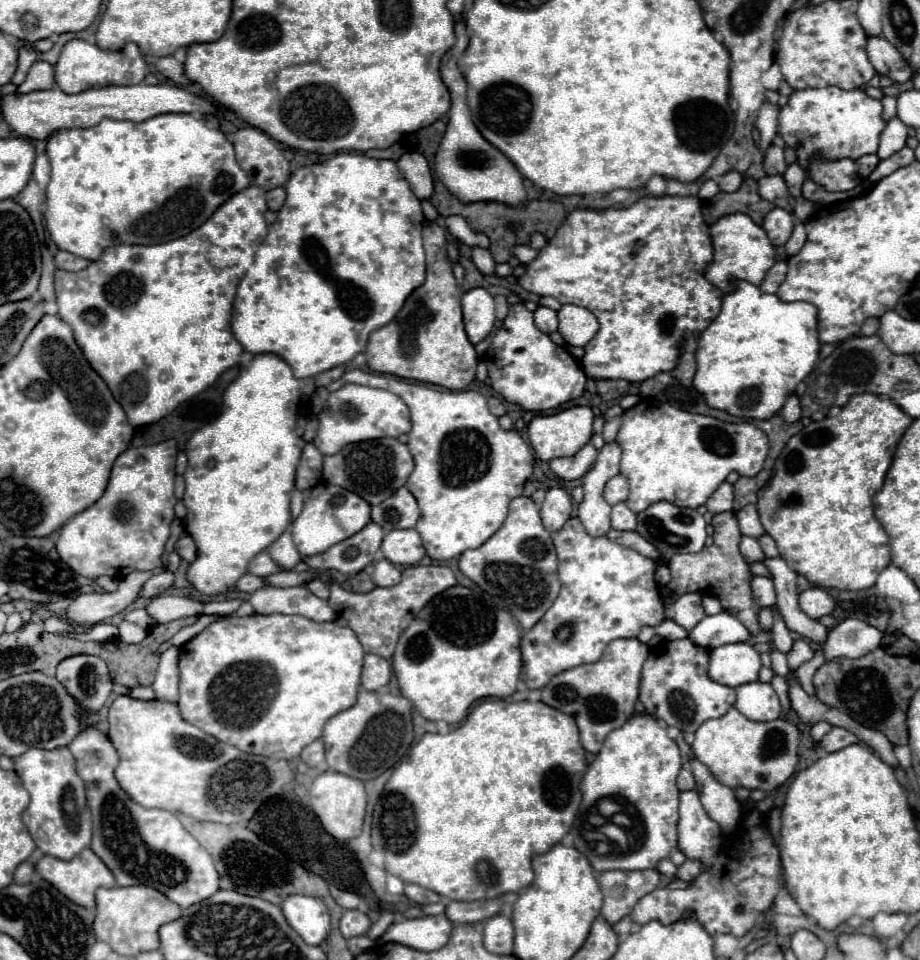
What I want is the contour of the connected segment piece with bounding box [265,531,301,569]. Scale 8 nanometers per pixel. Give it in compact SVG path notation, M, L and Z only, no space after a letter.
M285 531L277 541L273 541L267 549L269 557L281 567L281 569L293 569L299 561L301 561L301 555L295 553L297 547L293 543L293 537L289 531Z

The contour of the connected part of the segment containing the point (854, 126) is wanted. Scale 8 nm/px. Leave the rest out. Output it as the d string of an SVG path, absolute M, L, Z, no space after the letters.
M823 87L793 91L789 103L779 113L779 135L785 145L797 153L797 163L805 171L809 169L809 159L813 155L819 155L825 161L839 161L845 157L859 159L877 153L879 135L885 125L887 121L883 119L881 101L867 97L863 89L843 91L839 87Z

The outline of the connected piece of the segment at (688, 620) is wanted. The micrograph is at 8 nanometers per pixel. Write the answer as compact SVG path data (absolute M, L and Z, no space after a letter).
M685 593L675 599L671 619L683 629L691 631L703 617L705 617L705 611L701 605L701 593Z

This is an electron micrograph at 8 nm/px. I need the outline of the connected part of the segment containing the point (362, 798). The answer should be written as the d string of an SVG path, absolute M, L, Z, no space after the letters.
M325 771L311 785L311 809L319 817L325 831L329 835L333 835L337 841L349 841L349 839L355 839L357 835L361 835L365 807L367 807L367 795L365 795L363 781L345 777L343 773Z

